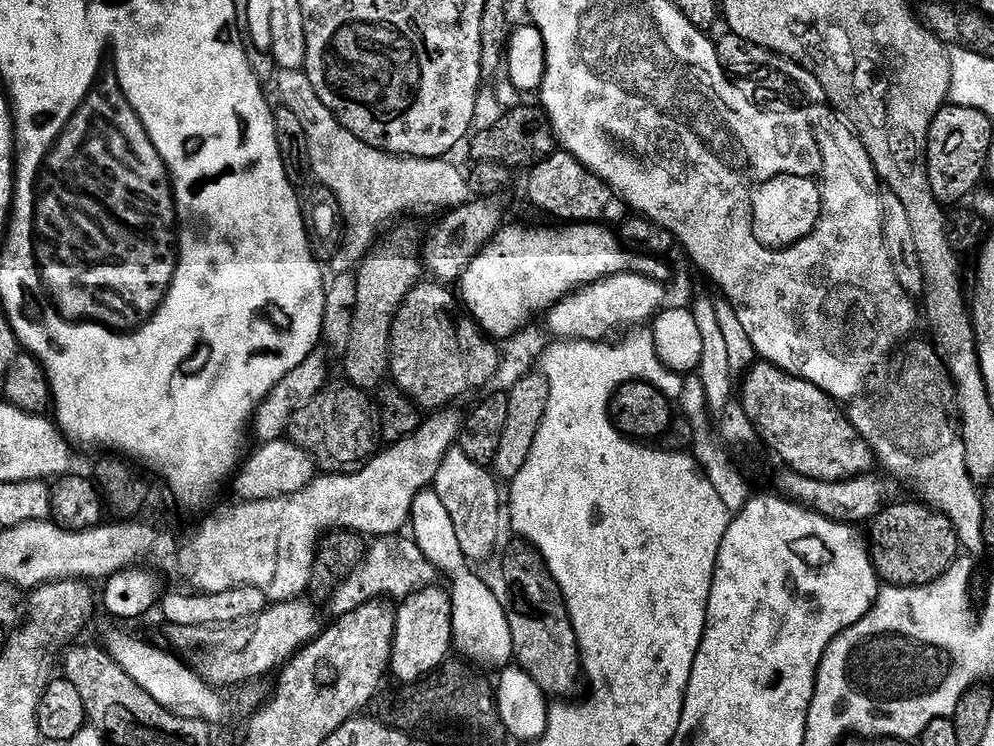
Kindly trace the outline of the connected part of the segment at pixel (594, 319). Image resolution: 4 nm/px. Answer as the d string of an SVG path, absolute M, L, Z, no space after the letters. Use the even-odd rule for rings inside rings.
M633 272L608 276L564 297L547 313L548 324L557 332L557 337L574 340L601 341L611 328L640 326L651 321L665 307L665 285L654 282Z

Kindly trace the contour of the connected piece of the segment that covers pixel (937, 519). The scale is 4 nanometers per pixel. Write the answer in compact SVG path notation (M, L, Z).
M892 504L881 511L878 519L871 525L866 539L868 554L872 559L872 566L877 577L885 585L894 588L921 588L924 584L933 584L939 576L943 576L947 568L958 558L961 551L960 540L956 537L954 526L940 512L916 504Z

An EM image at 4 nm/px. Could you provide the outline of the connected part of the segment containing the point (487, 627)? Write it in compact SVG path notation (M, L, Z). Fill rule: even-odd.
M427 488L418 494L411 507L409 525L412 539L426 556L435 571L448 576L448 593L452 608L452 637L455 651L460 652L467 661L481 666L507 667L513 661L512 639L507 609L499 598L480 580L474 572L471 561L465 558L465 552L459 545L454 522L446 511L446 506L438 498L435 489Z

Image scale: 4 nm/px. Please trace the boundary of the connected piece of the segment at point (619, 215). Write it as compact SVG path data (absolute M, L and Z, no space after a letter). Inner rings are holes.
M557 150L553 156L533 166L528 176L528 200L546 215L564 220L560 222L616 226L630 212L623 198L605 180L595 176L586 165L578 162L578 158L563 150Z

